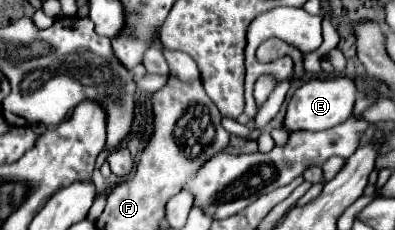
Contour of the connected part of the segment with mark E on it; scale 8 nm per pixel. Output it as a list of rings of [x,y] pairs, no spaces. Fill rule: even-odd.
[[[333,76],[333,78],[311,78],[307,80],[291,98],[285,114],[285,126],[281,130],[273,130],[271,137],[277,146],[287,142],[291,130],[325,130],[333,128],[353,112],[353,104],[357,98],[357,86],[349,76]]]

